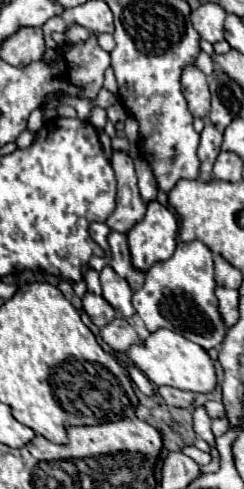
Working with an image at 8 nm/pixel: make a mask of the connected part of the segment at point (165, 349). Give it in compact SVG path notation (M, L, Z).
M157 330L149 334L145 346L131 346L127 356L141 372L145 372L145 376L155 386L173 386L179 390L205 394L211 392L217 384L213 360L209 358L209 354L201 346L189 342L187 338L181 338L181 334L171 330Z

